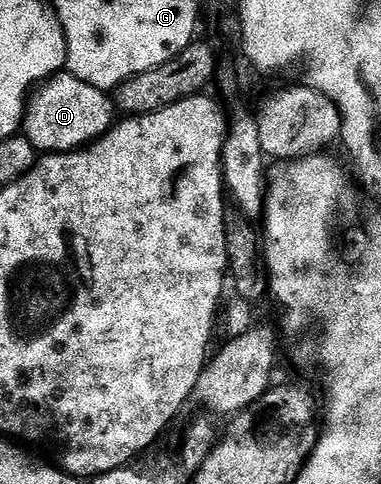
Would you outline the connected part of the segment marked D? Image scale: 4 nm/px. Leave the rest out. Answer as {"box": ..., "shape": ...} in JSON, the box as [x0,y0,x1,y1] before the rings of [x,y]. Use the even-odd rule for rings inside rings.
{"box":[24,73,115,153],"shape":[[[58,73],[32,92],[25,109],[24,134],[38,153],[79,151],[94,143],[114,126],[115,103],[106,92],[79,81],[79,77]]]}

